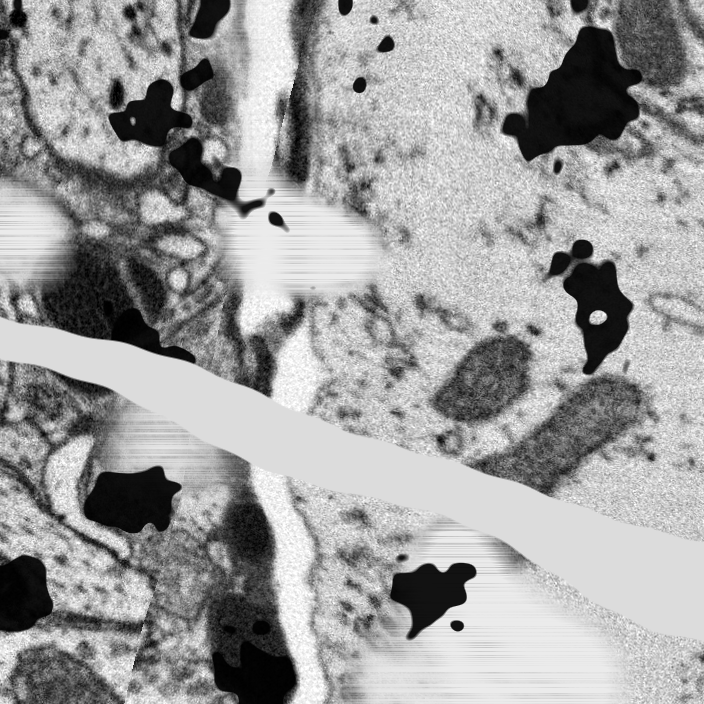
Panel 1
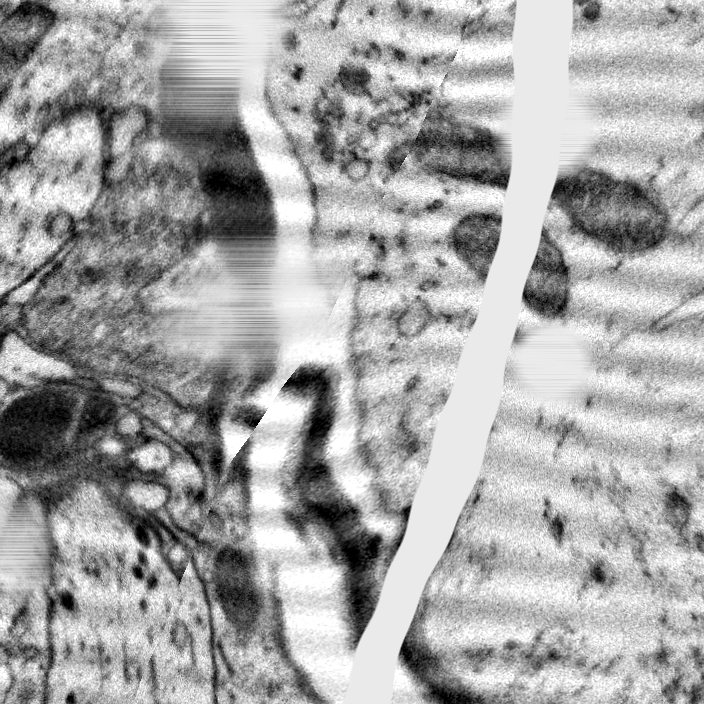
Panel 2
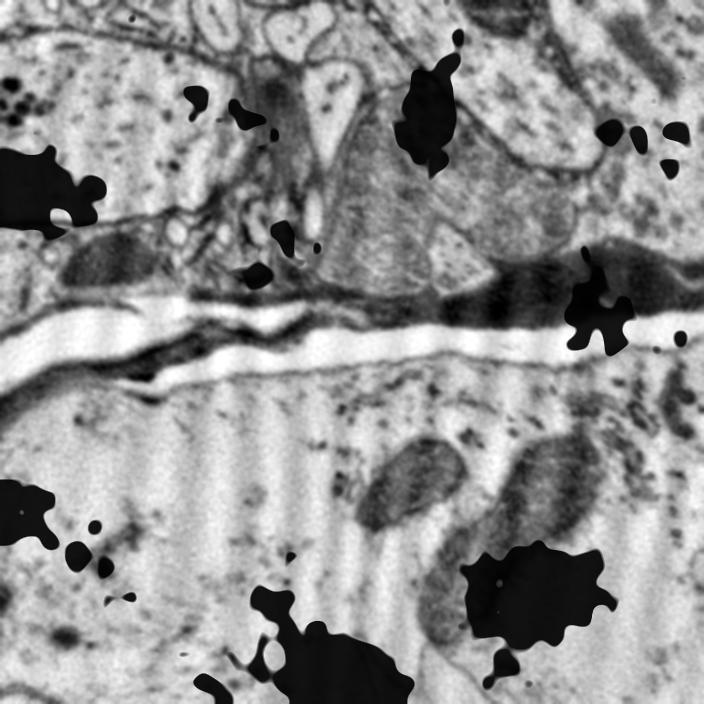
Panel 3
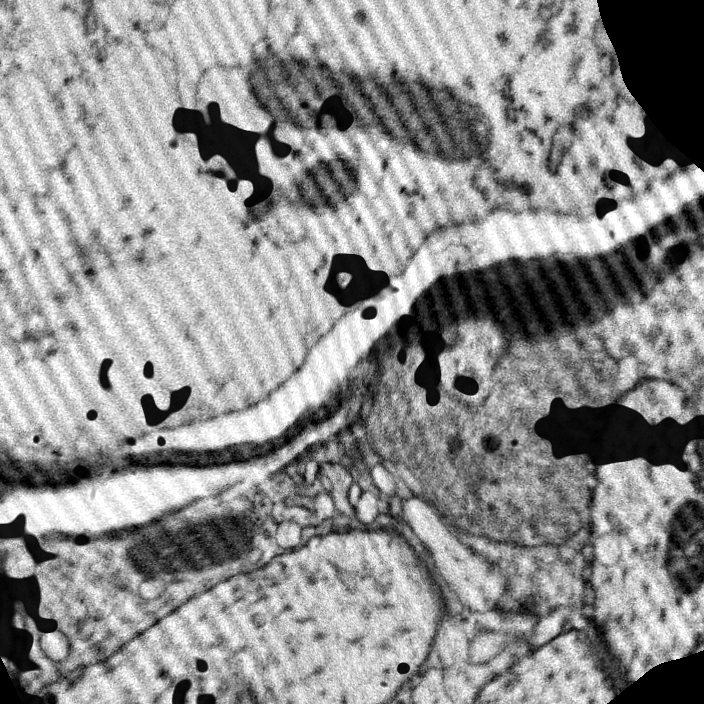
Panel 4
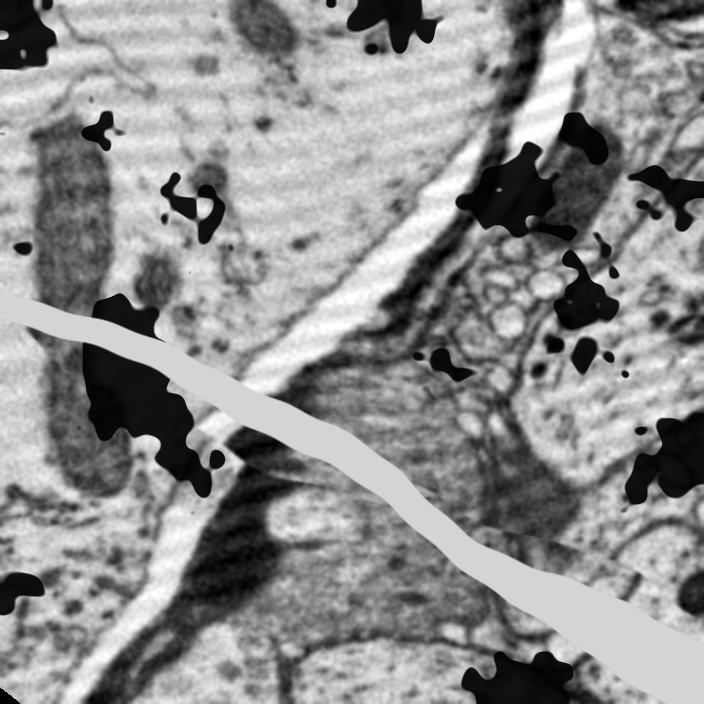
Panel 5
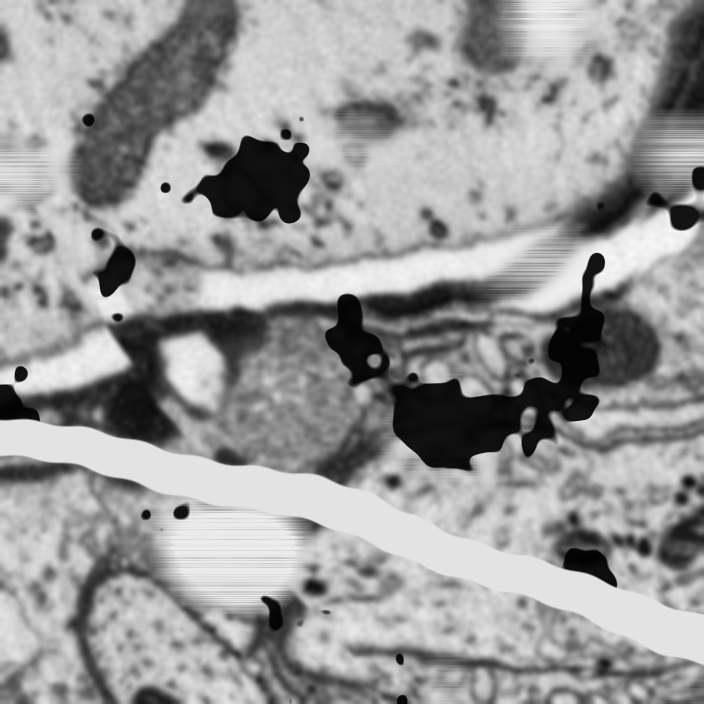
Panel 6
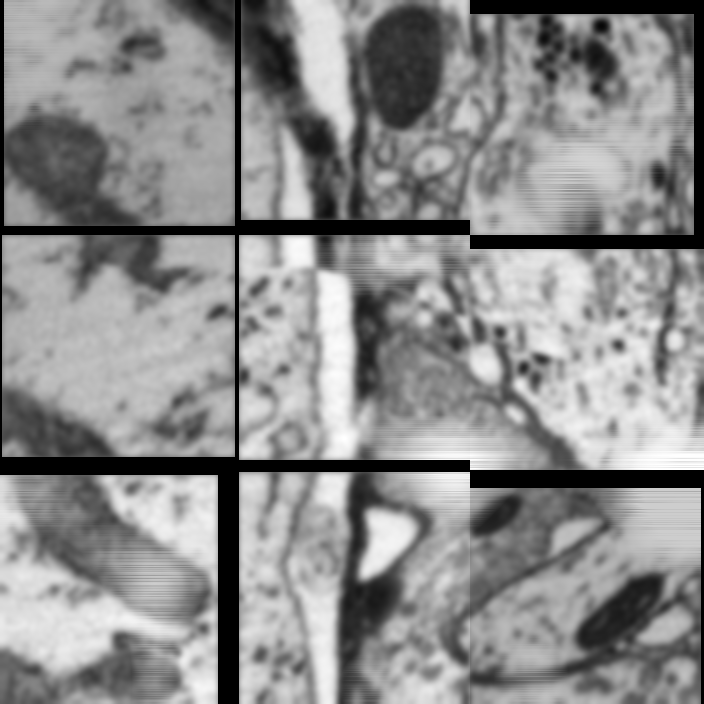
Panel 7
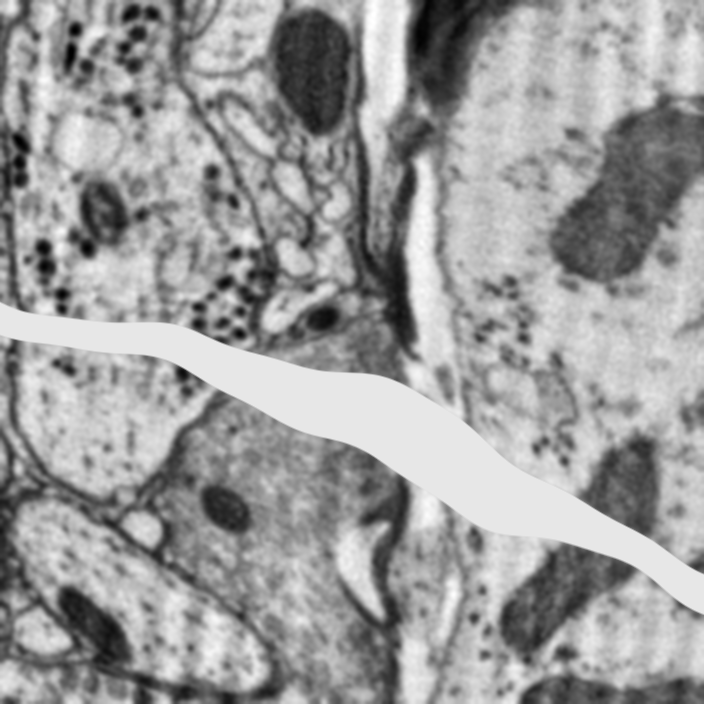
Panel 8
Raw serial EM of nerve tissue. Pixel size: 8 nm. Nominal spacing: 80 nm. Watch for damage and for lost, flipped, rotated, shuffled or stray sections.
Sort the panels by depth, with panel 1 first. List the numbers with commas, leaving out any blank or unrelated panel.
1, 2, 3, 4, 5, 6, 7, 8

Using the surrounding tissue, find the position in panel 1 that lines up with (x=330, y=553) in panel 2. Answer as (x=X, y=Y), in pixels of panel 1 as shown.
(x=301, y=130)

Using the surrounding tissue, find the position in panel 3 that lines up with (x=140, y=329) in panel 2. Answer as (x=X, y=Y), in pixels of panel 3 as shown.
(x=392, y=207)

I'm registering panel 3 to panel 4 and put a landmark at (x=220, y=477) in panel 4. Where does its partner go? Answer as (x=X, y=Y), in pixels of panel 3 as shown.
(x=159, y=334)

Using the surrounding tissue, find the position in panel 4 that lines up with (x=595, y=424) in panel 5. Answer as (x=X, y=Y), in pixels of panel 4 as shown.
(x=406, y=614)

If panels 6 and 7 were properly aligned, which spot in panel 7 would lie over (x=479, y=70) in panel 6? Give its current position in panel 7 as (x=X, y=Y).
(x=102, y=172)

